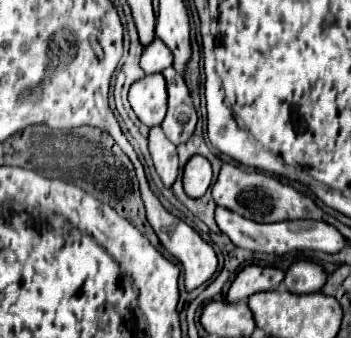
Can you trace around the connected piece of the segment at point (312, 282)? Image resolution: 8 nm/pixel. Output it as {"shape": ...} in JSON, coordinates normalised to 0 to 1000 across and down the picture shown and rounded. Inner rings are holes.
{"shape":[[[849,769],[815,799],[803,846],[832,870],[883,870],[906,864],[923,846],[923,828],[929,805],[906,781],[883,769]]]}

